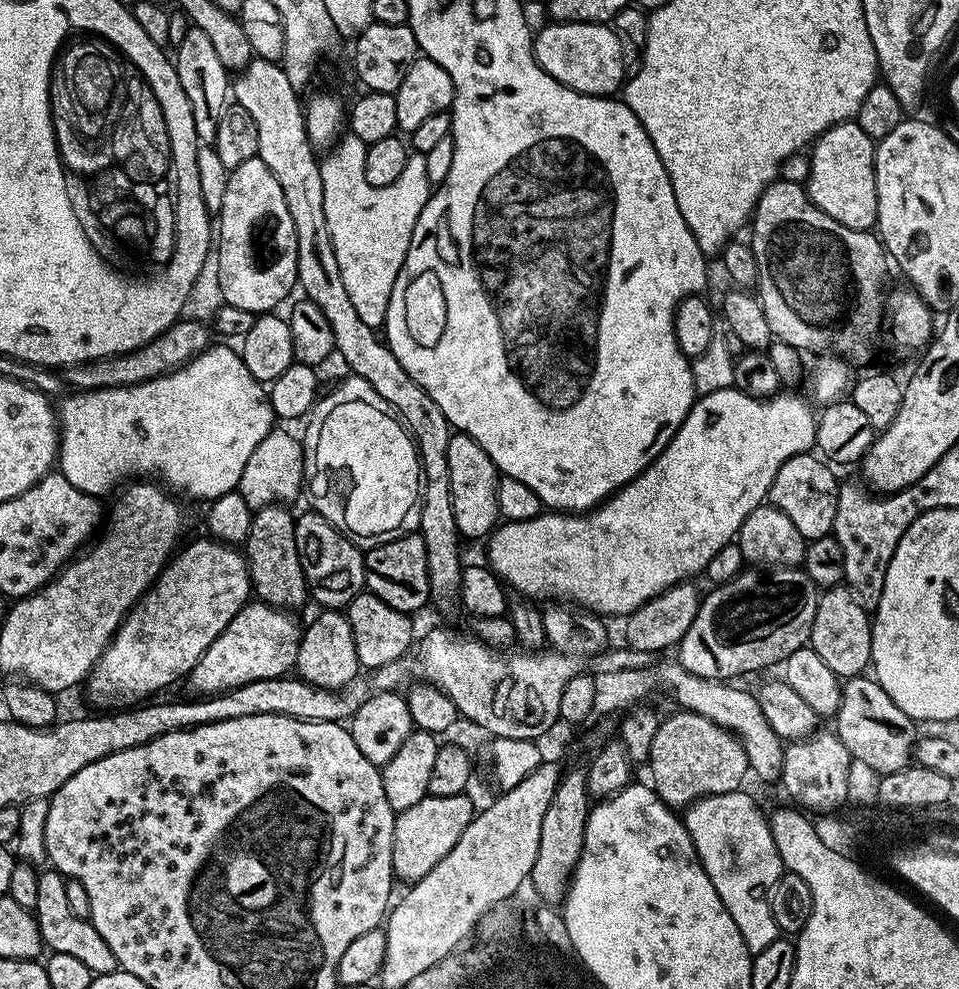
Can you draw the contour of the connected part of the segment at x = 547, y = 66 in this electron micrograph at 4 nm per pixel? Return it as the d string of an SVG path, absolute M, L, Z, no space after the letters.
M545 23L541 32L535 33L532 49L538 66L570 90L578 90L587 96L615 97L626 80L626 65L622 54L622 42L608 24L558 24Z

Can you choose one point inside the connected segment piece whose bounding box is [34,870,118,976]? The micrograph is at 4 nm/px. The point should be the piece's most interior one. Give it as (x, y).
(64, 932)

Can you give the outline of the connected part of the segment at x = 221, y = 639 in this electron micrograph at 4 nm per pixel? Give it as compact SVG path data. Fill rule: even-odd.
M249 602L238 610L238 614L210 642L210 646L198 658L186 677L186 684L200 698L219 696L231 688L246 686L255 680L278 678L289 675L295 669L300 645L301 625L296 625L295 615L283 608L274 608L263 602Z

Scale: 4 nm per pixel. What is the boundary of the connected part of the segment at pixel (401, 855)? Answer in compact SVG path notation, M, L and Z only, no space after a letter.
M468 794L459 796L424 796L422 802L410 806L410 810L399 813L394 826L394 854L392 870L397 877L407 882L415 882L426 878L450 850L454 850L454 842L462 838L462 830L470 826L474 815L472 800Z

